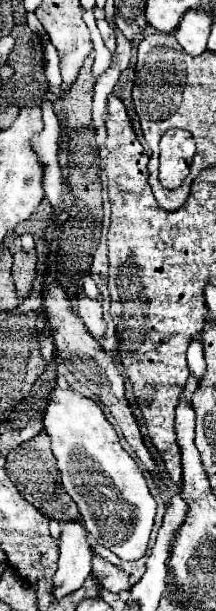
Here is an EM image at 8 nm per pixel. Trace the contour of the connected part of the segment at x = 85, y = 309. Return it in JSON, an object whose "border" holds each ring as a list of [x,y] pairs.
{"border":[[[80,292],[80,296],[78,296],[78,316],[84,320],[84,326],[96,340],[104,338],[106,322],[102,320],[102,306],[98,302],[90,300],[84,292]]]}

